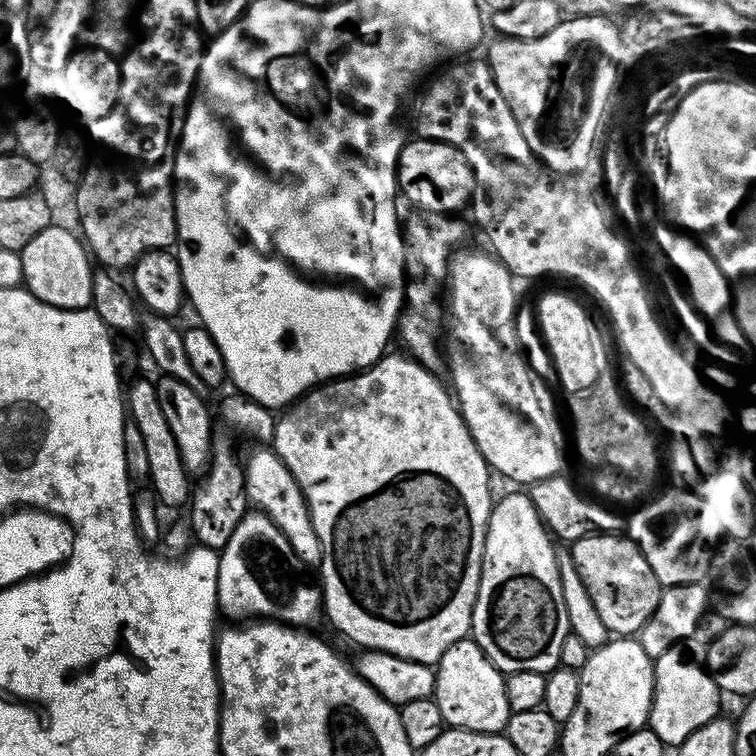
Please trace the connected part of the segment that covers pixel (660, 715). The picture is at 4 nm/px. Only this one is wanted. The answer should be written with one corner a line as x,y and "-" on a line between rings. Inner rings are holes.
688,642
675,644
674,650
666,650
666,654
655,657
654,660
656,685
652,691
652,709
648,715
648,724
666,746
681,745
696,730
721,715
722,693
716,686
715,675
709,669
709,673
704,669
703,650
691,648
690,645

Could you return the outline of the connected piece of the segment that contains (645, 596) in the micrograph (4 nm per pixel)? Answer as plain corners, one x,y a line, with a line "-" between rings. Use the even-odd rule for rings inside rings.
589,534
579,540
571,541
574,566
586,586
586,594
590,594
590,602
594,602
594,610
598,610
598,618
608,627
609,633
620,638
628,638
639,633
641,626
654,614
658,606
662,586
658,578
654,578
654,570
650,570
650,562
636,545
635,539
624,537
624,534

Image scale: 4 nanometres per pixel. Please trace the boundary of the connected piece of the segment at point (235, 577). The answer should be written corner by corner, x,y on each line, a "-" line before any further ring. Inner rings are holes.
255,511
249,516
248,513
241,515
228,543
219,553
220,578
216,581
219,611
232,620
240,620
236,622
271,618
292,626
304,626
321,603
321,589
313,577
313,581
308,577
309,565
301,560
285,532
263,511

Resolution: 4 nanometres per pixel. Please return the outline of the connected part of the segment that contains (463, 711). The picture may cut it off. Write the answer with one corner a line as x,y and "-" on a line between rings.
471,638
454,642
454,646
445,650
440,663
434,668
436,674
434,699
445,725
465,728
471,732
496,734
507,724
510,715
504,689
506,676
487,658
482,658
482,654
482,649

